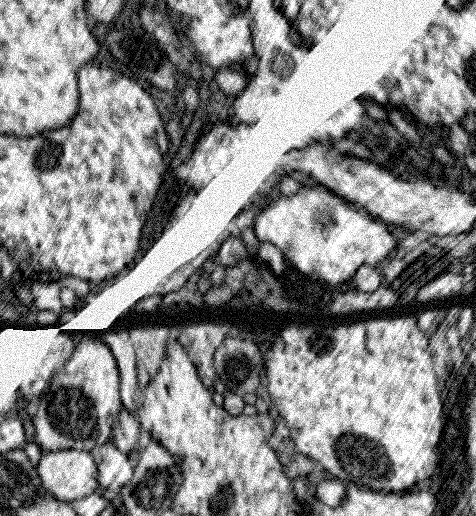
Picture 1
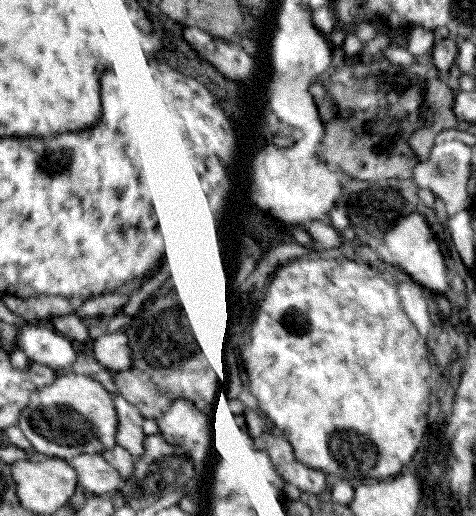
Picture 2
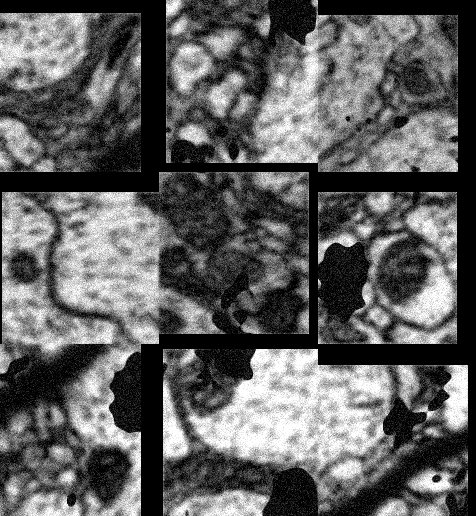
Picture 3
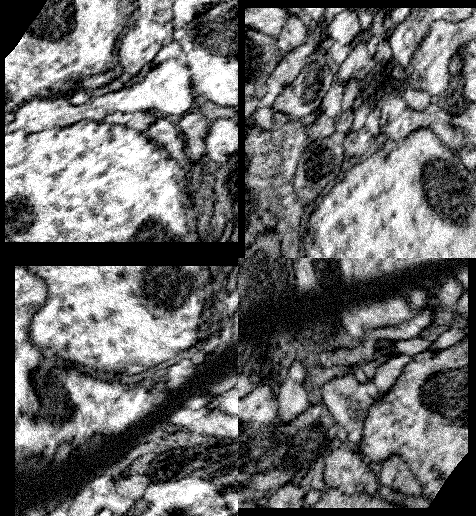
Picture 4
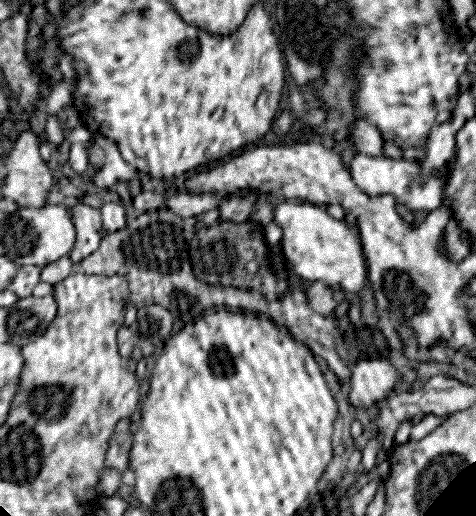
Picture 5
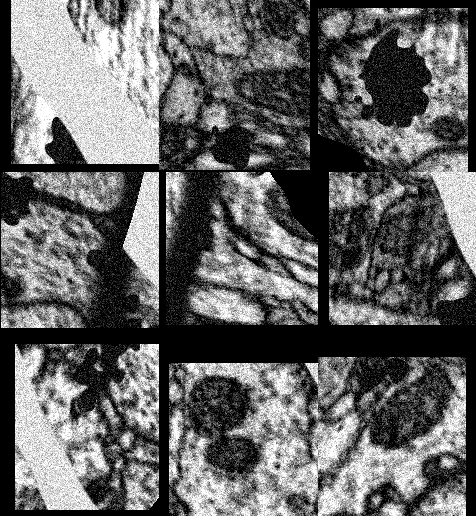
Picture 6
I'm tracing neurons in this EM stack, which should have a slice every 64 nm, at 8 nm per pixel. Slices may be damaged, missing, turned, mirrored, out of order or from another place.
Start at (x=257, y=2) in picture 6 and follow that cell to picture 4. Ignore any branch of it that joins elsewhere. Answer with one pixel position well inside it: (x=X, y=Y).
(x=345, y=124)

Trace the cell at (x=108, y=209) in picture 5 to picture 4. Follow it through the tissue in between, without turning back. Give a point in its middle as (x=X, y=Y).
(x=226, y=137)

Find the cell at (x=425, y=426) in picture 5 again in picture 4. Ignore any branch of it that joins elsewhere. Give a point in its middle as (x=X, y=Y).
(x=387, y=377)

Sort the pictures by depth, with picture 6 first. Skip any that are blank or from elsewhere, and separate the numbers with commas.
6, 5, 1, 3, 2, 4

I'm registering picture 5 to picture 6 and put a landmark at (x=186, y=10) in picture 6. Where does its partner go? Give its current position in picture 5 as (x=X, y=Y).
(x=64, y=304)

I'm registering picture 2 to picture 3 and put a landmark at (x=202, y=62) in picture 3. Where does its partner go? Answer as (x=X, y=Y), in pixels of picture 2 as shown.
(x=40, y=336)

